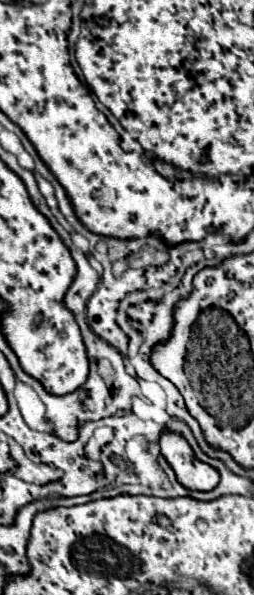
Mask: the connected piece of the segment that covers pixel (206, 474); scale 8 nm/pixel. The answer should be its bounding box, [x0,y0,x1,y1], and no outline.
[160,431,220,491]

